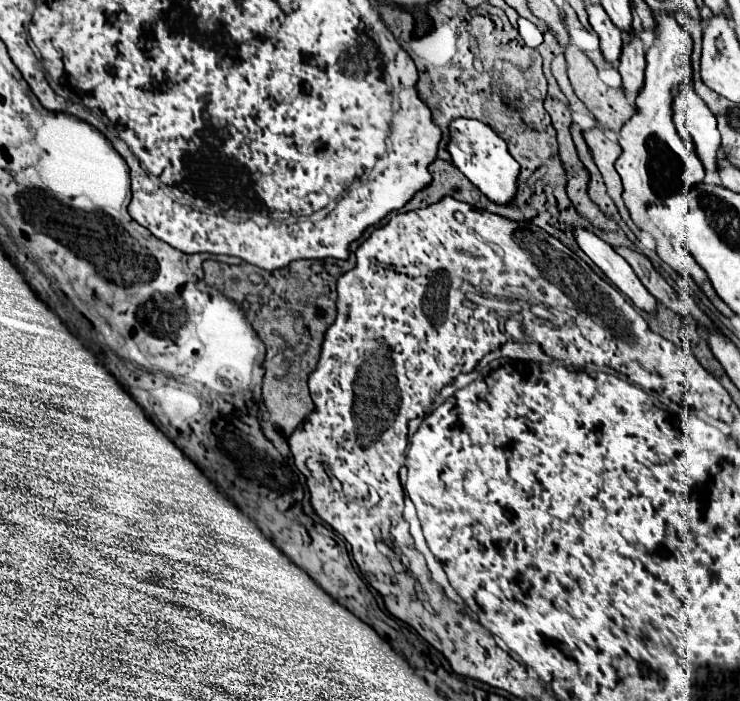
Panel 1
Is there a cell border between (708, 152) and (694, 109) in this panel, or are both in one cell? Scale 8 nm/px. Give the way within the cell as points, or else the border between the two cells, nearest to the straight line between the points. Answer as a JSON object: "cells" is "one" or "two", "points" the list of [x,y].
{"cells":"one","points":[[704,131]]}

